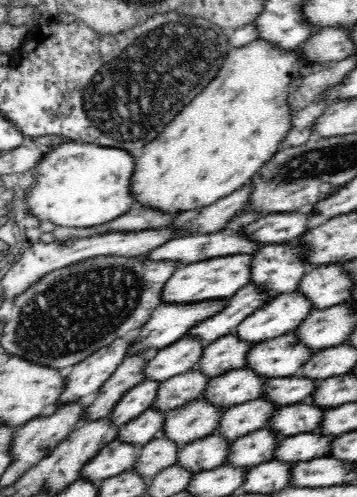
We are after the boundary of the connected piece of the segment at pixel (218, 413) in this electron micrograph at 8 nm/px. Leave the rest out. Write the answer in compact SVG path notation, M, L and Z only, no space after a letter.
M206 398L191 400L187 404L180 406L176 410L166 412L166 421L164 421L164 429L160 434L166 434L170 439L174 440L178 445L183 446L191 441L214 434L220 429L220 421L226 408L208 402Z

